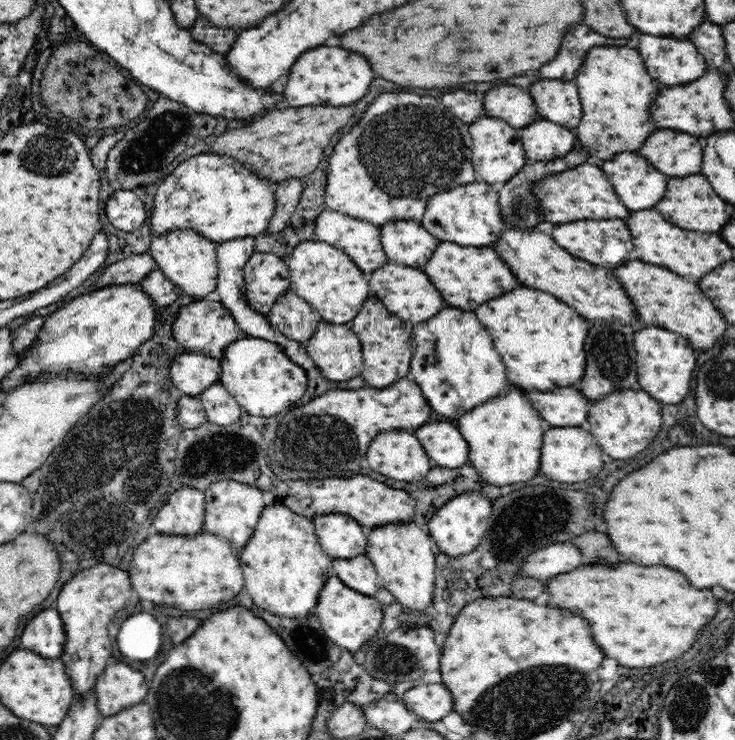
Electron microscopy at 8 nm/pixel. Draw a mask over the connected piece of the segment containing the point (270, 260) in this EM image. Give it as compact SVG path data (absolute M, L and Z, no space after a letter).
M254 253L243 270L249 308L267 315L281 294L290 290L285 260L270 253Z

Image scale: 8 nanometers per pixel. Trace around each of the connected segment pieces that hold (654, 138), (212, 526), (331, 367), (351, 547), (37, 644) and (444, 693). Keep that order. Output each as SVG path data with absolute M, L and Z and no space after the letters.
M658 130L646 138L638 152L670 178L682 178L700 172L702 144L700 138L690 134Z
M222 480L214 482L205 490L205 519L203 531L214 533L225 538L236 550L242 550L254 532L261 512L270 502L266 492L234 482L234 480Z
M324 320L317 324L312 338L305 344L305 352L312 359L317 374L334 382L344 382L361 374L361 348L360 339L349 324L332 324Z
M325 514L313 519L321 550L334 559L366 555L367 528L344 514Z
M48 608L36 614L22 630L20 642L22 642L22 648L32 650L41 657L60 659L64 652L66 634L58 612Z
M442 683L420 684L400 692L408 711L419 719L436 722L453 710L453 698Z

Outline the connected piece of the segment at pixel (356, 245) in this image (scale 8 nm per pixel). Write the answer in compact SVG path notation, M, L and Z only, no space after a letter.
M322 210L315 220L316 238L320 242L328 243L343 250L360 270L366 272L366 276L376 270L377 267L384 266L388 262L386 253L380 242L380 229L371 222L352 218L344 213Z

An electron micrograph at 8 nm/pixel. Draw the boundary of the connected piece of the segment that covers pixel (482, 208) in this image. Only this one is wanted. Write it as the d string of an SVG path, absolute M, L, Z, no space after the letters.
M480 180L455 186L452 190L436 193L428 199L420 223L439 242L460 242L460 246L494 244L504 230L498 196L497 186Z

